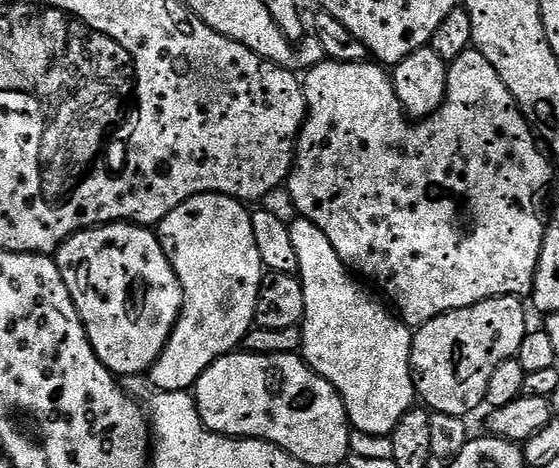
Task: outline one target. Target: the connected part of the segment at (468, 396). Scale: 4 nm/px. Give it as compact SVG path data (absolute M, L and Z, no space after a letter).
M518 297L490 298L469 308L446 310L414 331L411 340L411 372L418 397L428 411L467 418L479 405L482 407L486 403L489 376L493 376L497 364L518 355L521 340L525 340L529 332L527 314L519 302L522 301Z

